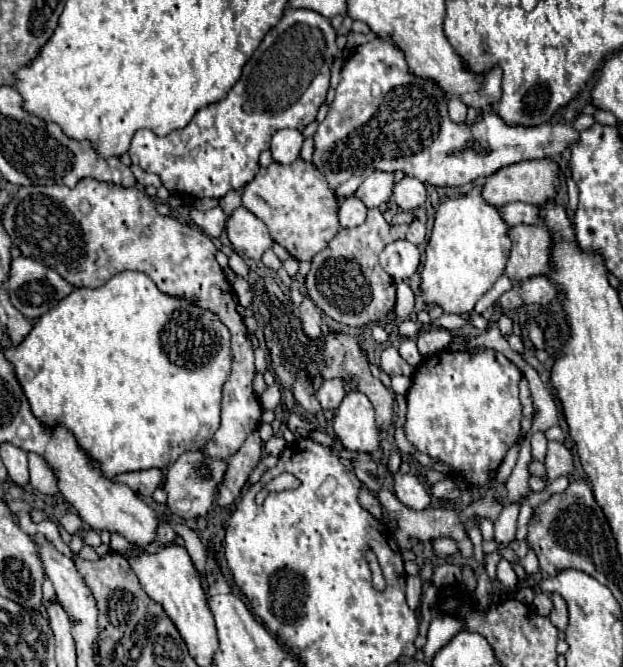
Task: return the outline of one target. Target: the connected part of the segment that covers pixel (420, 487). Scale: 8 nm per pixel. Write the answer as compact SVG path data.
M396 474L394 492L398 500L412 510L424 510L432 500L426 484L422 484L422 480L414 474Z

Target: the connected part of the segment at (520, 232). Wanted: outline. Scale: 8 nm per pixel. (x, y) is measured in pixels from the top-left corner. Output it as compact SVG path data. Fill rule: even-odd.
M512 226L512 252L506 264L506 276L512 282L526 282L528 278L550 272L550 248L554 236L546 226Z

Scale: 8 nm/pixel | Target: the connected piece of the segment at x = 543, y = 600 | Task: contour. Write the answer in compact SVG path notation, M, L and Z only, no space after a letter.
M536 592L536 598L534 598L534 610L542 616L548 616L550 610L552 610L552 600L550 596L542 594L542 592Z

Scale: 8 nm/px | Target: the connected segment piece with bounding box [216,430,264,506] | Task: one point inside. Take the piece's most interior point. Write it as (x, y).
(244, 461)

